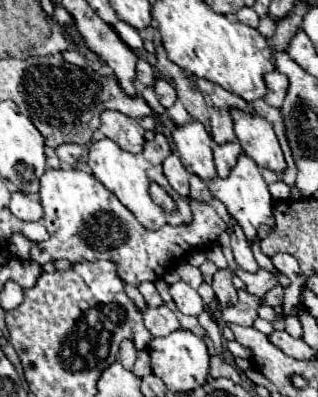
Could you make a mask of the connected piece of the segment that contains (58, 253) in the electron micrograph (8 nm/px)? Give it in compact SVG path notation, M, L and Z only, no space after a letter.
M48 169L40 179L40 197L44 207L44 227L48 229L50 239L32 245L32 261L44 265L56 259L68 259L70 263L112 259L118 263L120 279L134 287L142 281L160 279L168 267L174 267L170 265L174 257L188 255L188 251L198 247L208 247L218 241L222 231L226 231L222 217L210 205L194 199L190 199L194 213L190 225L164 225L158 231L148 231L114 193L80 169Z

